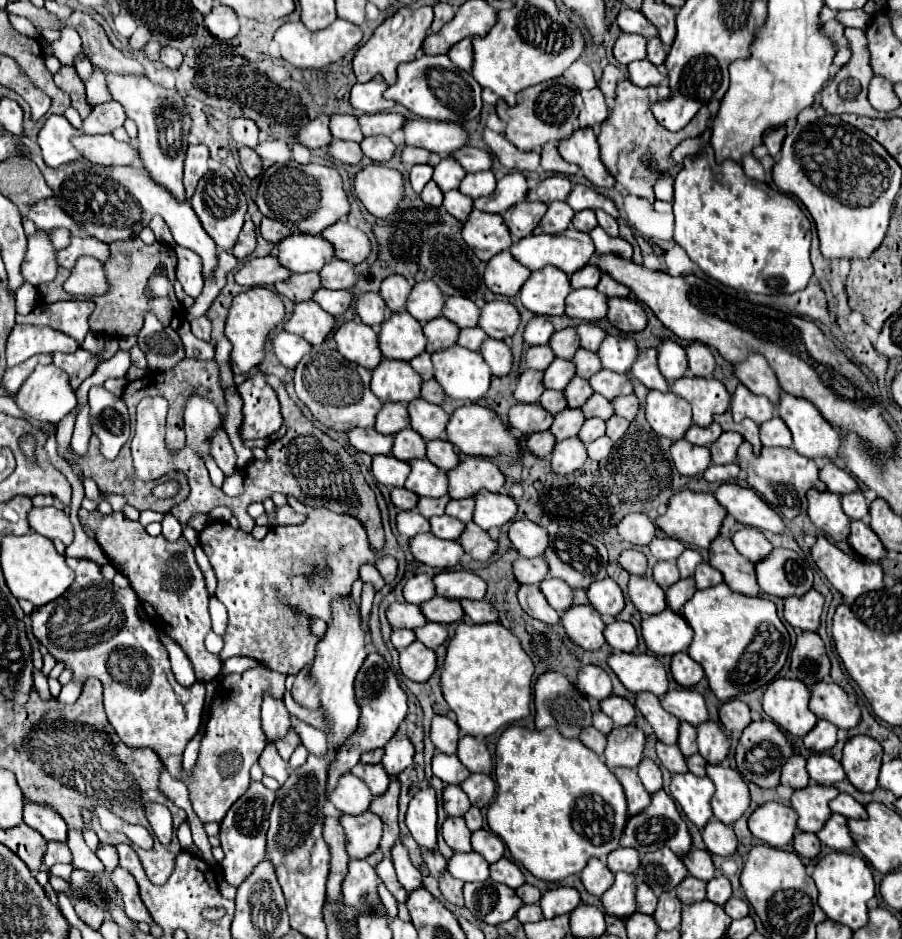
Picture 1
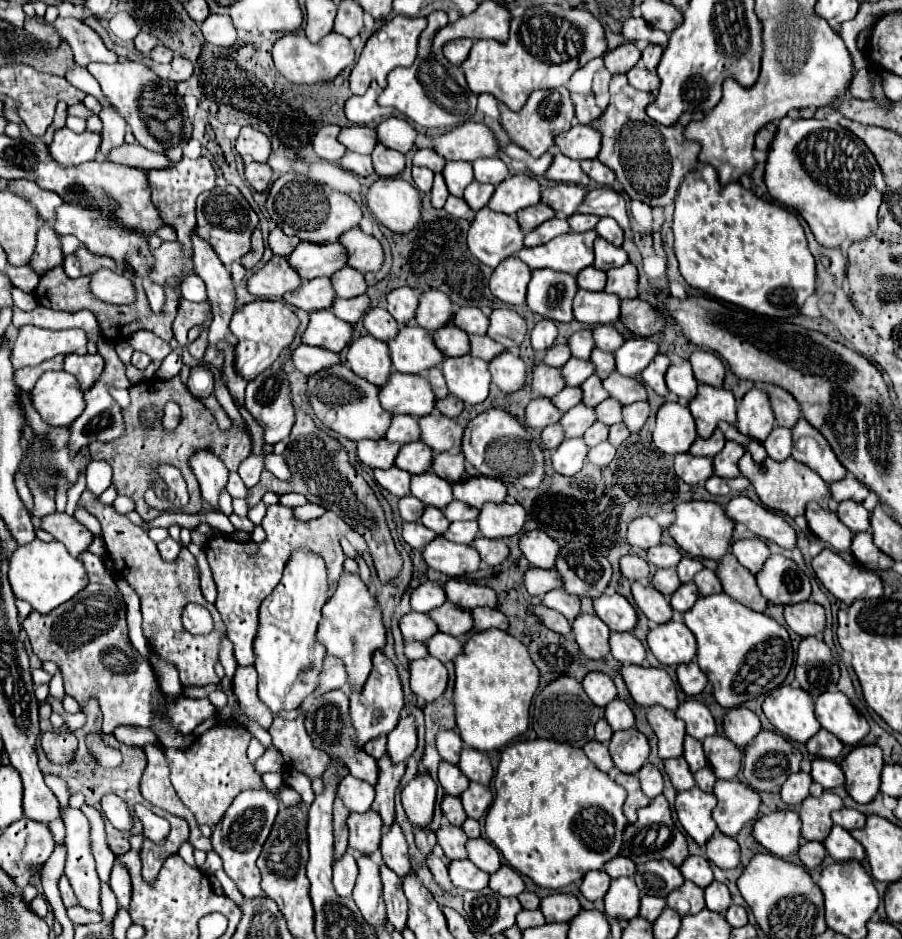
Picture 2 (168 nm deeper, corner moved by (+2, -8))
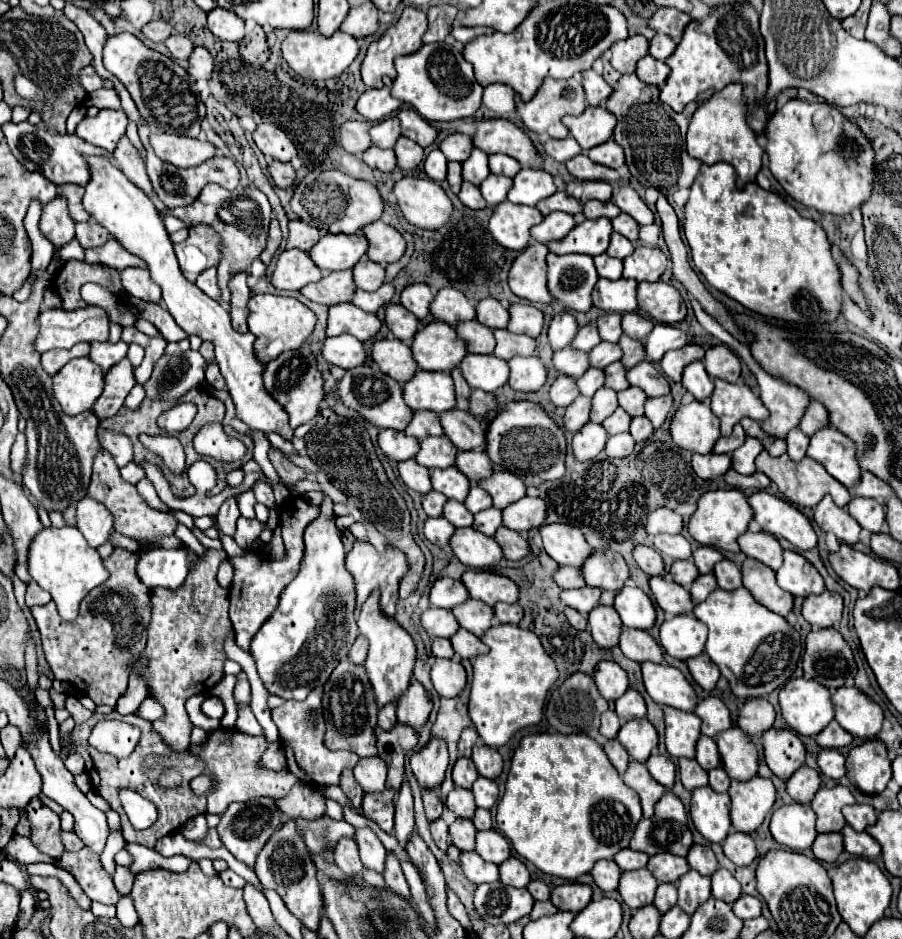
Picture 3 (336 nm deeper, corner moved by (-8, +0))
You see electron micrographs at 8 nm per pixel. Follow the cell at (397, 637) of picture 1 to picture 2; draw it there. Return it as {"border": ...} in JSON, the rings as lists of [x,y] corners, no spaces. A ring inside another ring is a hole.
{"border":[[[406,642],[406,656],[408,656],[408,660],[426,658],[428,648],[426,648],[426,644],[420,644],[420,642]]]}

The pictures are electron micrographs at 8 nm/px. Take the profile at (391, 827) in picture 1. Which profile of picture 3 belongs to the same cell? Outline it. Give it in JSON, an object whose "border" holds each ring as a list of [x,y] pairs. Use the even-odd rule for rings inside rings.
{"border":[[[396,724],[390,732],[376,728],[376,734],[378,734],[378,756],[388,766],[386,788],[398,792],[400,784],[404,782],[406,754],[416,748],[418,736],[410,726],[402,726],[402,724]]]}

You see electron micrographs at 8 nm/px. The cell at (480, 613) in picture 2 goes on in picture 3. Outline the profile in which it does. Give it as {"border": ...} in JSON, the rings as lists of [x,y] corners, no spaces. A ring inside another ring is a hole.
{"border":[[[498,602],[494,606],[494,616],[502,624],[518,624],[522,620],[522,608],[520,608],[520,604]]]}

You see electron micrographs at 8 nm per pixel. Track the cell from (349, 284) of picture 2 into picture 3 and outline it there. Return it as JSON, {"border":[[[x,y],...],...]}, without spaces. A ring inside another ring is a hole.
{"border":[[[362,256],[358,260],[358,264],[354,266],[354,282],[356,282],[358,288],[374,292],[384,282],[384,266],[380,266],[380,264],[368,260],[366,256]]]}

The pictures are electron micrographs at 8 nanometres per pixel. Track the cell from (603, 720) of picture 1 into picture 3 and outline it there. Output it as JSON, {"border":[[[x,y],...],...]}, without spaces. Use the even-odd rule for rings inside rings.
{"border":[[[606,710],[606,712],[604,712],[604,716],[602,716],[600,734],[602,734],[604,738],[616,738],[618,730],[620,730],[620,720],[618,720],[616,712],[612,712],[612,710]]]}

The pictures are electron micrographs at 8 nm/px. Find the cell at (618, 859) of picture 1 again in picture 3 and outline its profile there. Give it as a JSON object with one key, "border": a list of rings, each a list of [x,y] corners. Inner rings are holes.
{"border":[[[624,848],[620,850],[616,856],[614,856],[616,864],[626,872],[626,870],[638,870],[638,868],[646,868],[648,864],[648,854],[644,852],[636,852],[636,850],[630,850],[630,848]]]}

